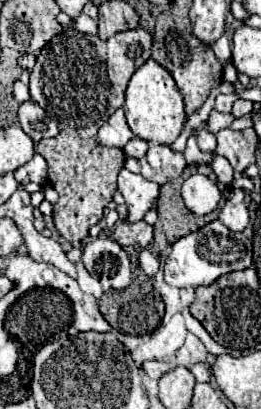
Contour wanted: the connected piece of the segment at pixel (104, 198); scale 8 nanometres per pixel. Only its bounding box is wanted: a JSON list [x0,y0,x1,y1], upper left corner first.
[31,27,151,243]

